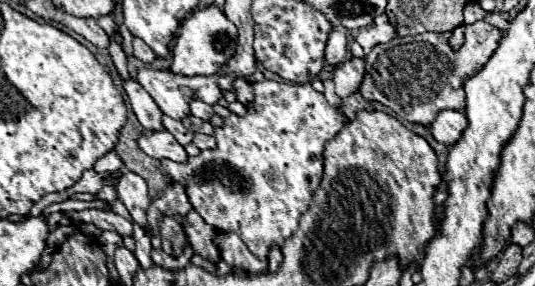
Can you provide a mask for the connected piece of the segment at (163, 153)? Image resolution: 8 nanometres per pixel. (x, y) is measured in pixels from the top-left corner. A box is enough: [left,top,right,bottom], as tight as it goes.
[138,129,188,163]

